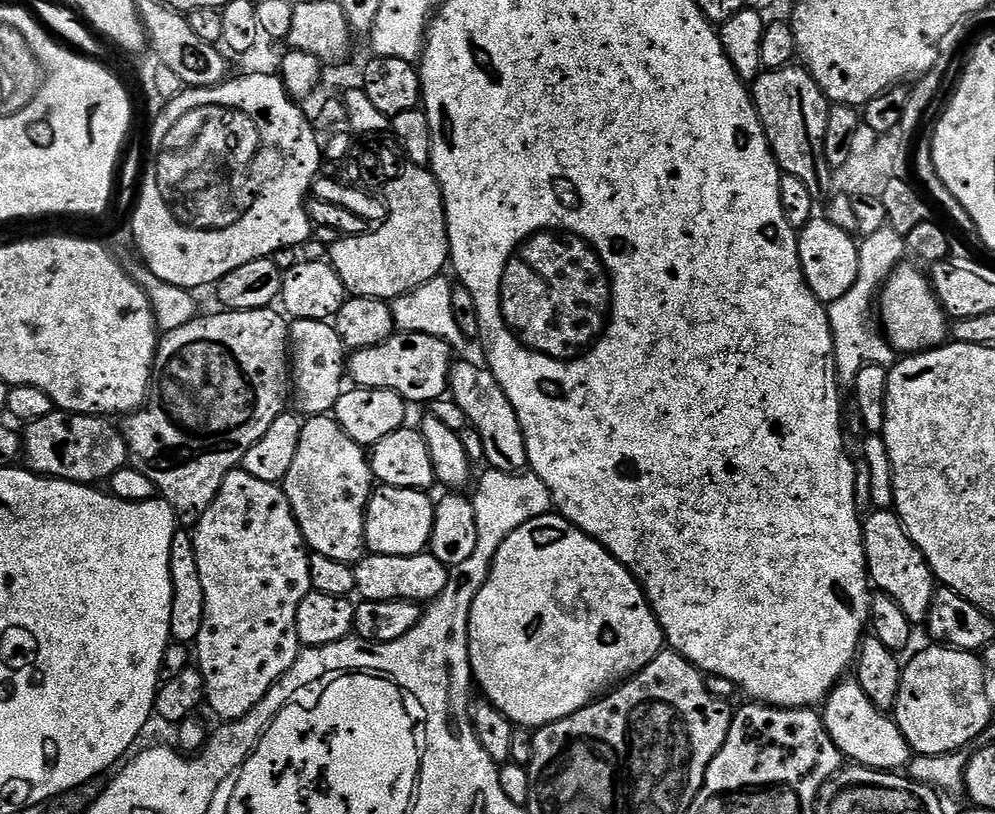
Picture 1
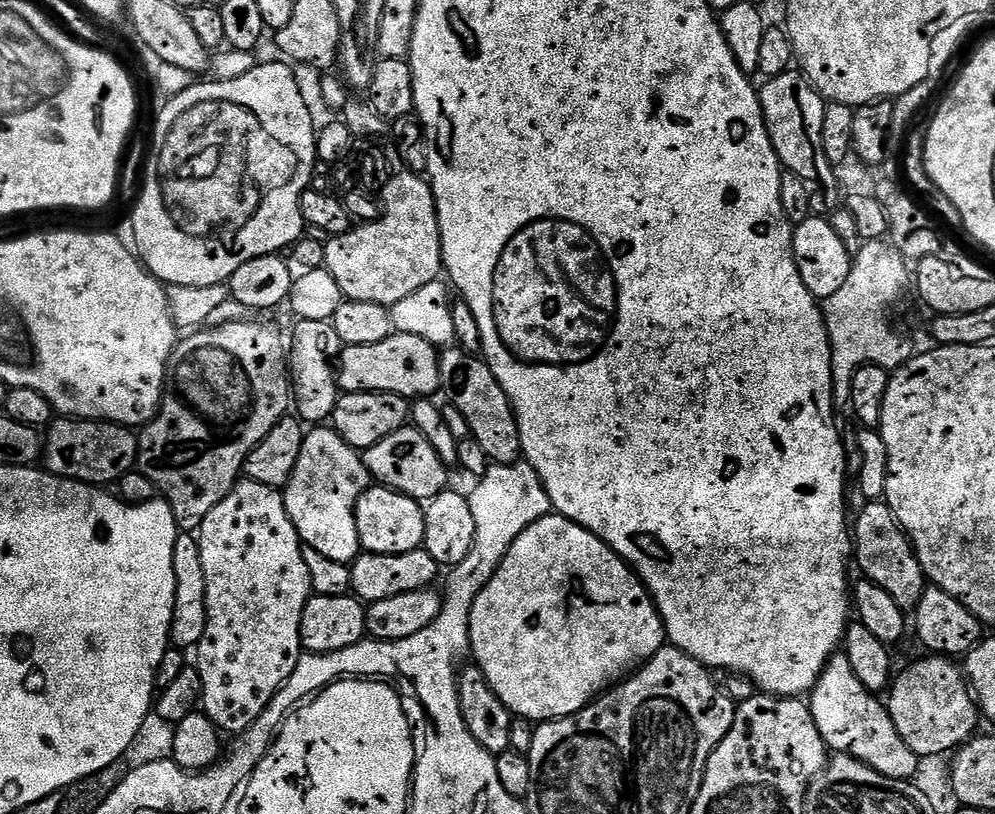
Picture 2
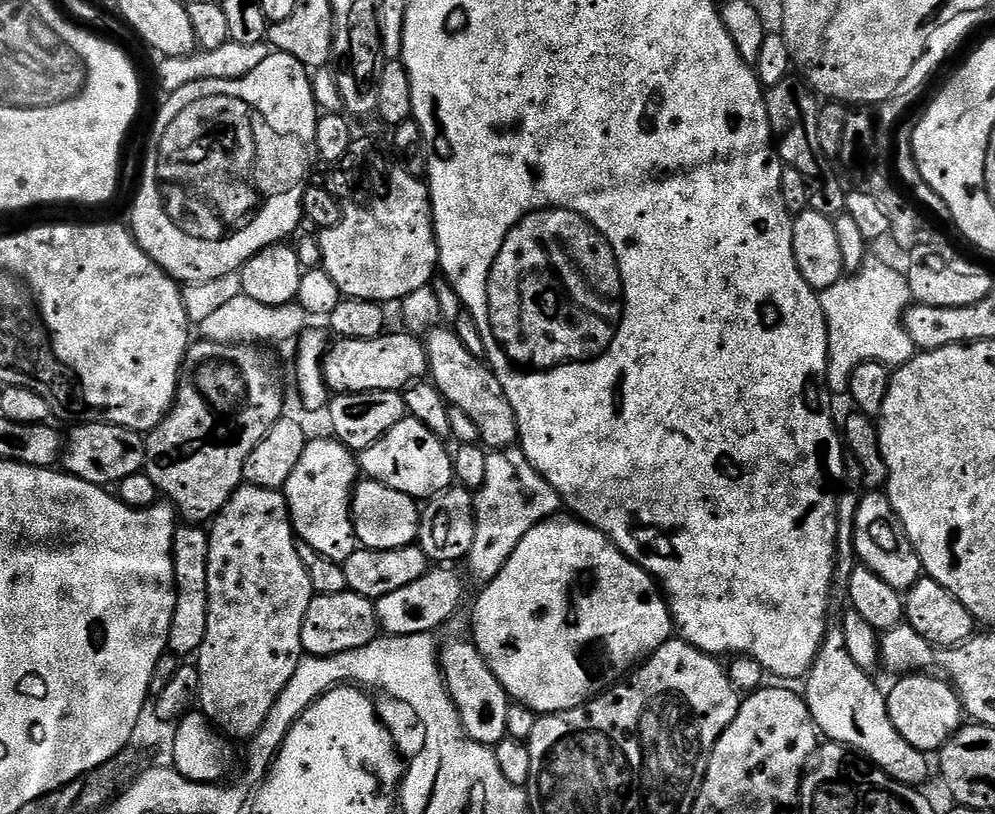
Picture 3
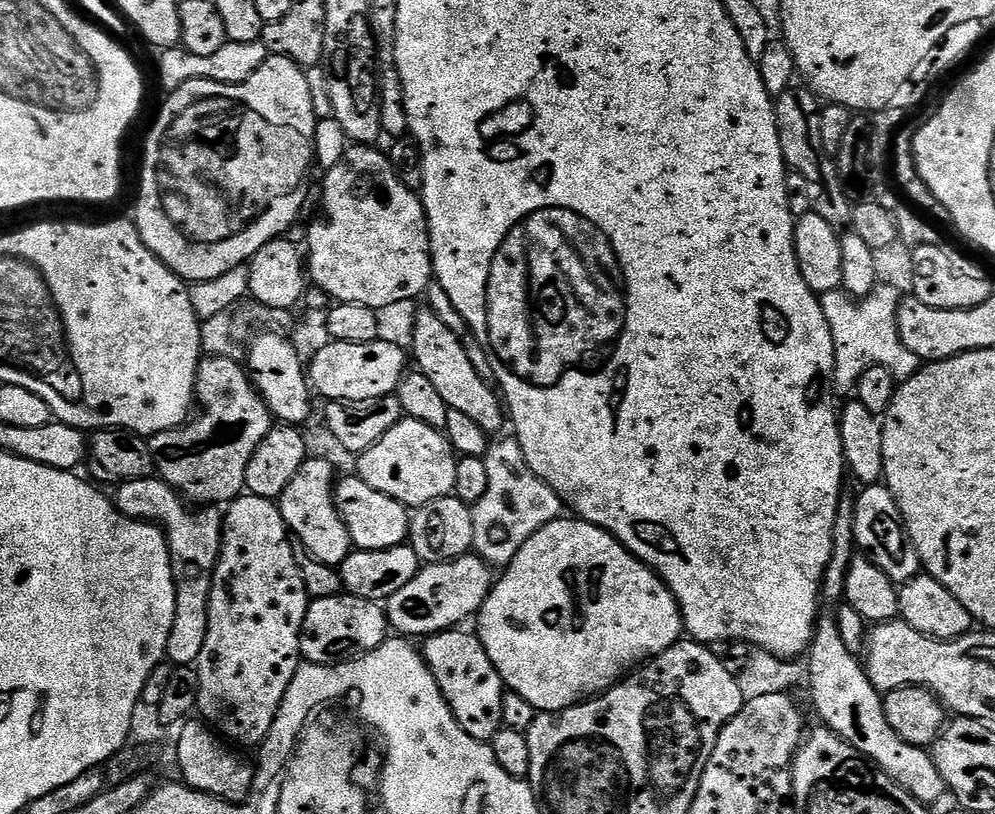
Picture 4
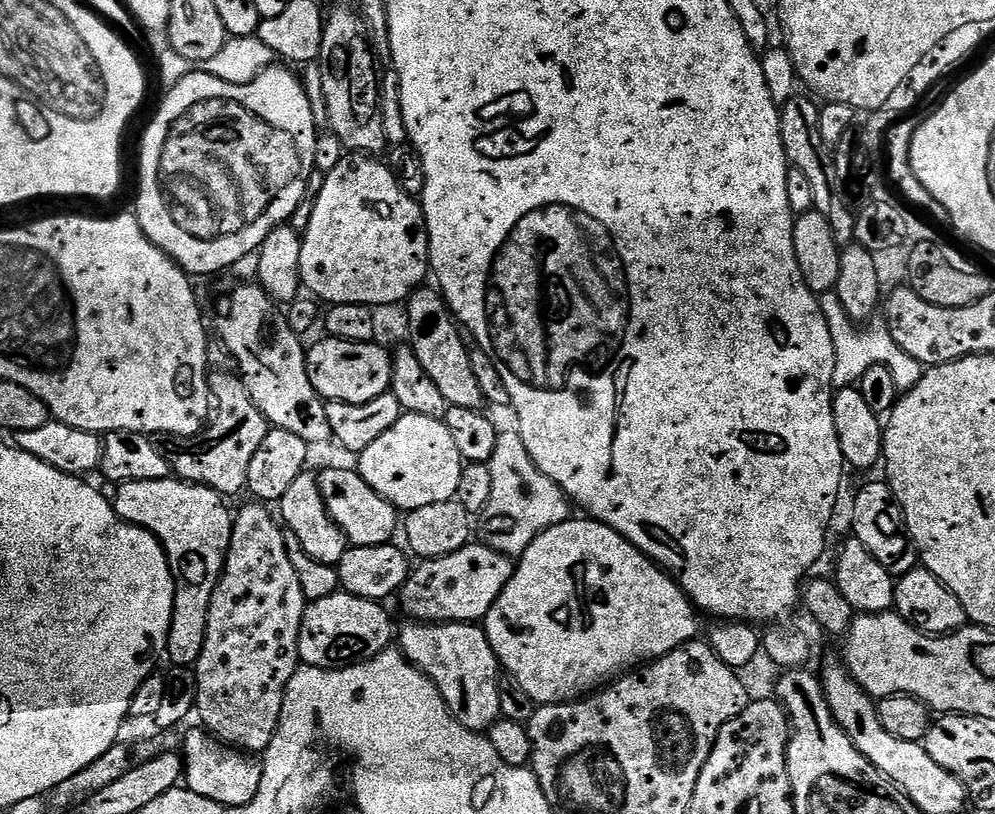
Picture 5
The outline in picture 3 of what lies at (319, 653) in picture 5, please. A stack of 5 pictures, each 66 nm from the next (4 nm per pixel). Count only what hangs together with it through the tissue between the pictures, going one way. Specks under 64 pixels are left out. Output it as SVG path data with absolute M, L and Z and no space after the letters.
M343 592L329 596L313 595L302 622L302 646L304 652L312 658L337 656L350 650L366 646L378 635L376 606L373 601L359 596L357 592Z

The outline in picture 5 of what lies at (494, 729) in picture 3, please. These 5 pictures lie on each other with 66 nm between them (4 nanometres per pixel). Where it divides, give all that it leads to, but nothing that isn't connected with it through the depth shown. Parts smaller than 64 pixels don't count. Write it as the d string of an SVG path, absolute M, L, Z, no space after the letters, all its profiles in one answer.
M408 622L401 632L399 629L398 648L419 672L430 677L452 717L466 730L484 734L501 719L500 660L479 623Z

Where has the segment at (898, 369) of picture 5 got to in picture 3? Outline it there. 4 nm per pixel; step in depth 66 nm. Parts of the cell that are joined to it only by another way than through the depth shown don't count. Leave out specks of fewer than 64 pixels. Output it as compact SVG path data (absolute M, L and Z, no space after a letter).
M869 258L859 272L843 277L832 287L821 289L820 305L827 322L828 340L828 389L833 397L845 397L853 371L867 361L877 361L895 370L912 360L918 349L904 326L904 315L913 303L907 275L898 273L886 265Z

